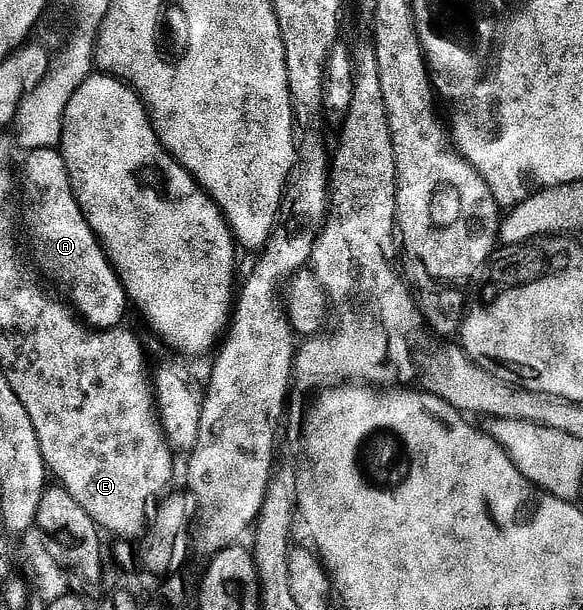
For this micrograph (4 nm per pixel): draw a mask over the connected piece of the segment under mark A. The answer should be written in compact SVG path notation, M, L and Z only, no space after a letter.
M58 148L36 150L26 152L24 158L26 161L22 164L22 204L26 209L22 212L22 220L26 223L31 238L34 239L34 248L38 251L38 264L42 267L43 274L52 283L62 287L63 294L70 299L69 307L79 317L82 315L91 329L109 330L119 327L125 321L122 319L126 316L126 308L128 309L128 297L122 279L118 277L118 273L114 271L109 258L106 257L106 249L102 247L92 226L88 226L80 210L80 202L76 202L68 166L64 162L61 151Z

